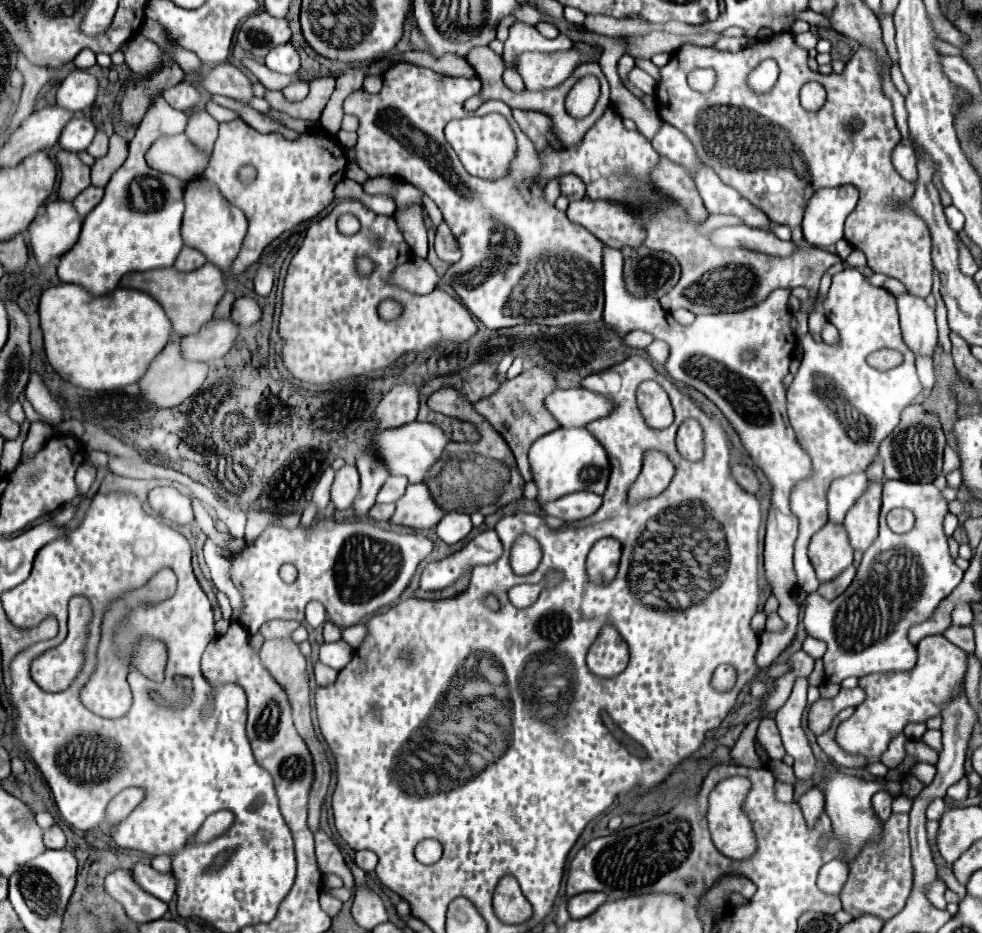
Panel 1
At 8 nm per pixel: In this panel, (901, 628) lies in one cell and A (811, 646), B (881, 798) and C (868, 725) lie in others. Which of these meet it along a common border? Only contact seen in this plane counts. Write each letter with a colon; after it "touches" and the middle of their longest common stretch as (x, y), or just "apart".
A: touches (821, 640)
B: apart
C: touches (894, 671)

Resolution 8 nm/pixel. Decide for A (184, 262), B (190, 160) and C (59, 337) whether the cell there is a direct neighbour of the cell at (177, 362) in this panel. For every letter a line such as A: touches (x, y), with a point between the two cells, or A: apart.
A: apart
B: apart
C: touches (153, 360)

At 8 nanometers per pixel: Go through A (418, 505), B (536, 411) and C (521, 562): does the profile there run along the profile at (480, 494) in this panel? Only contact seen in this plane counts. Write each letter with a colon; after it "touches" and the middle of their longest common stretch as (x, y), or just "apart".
A: touches (434, 497)
B: touches (502, 437)
C: apart

